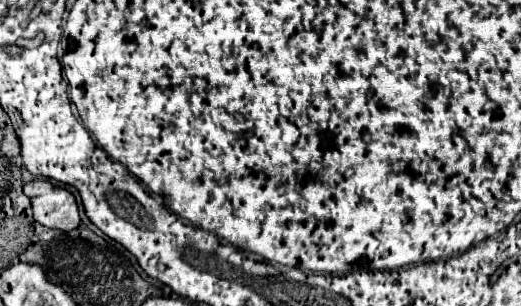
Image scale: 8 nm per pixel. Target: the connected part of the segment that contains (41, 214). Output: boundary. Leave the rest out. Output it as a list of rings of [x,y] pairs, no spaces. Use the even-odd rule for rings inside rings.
[[[55,186],[53,192],[37,196],[31,202],[33,202],[33,218],[47,228],[69,232],[81,224],[75,196],[67,188]]]

